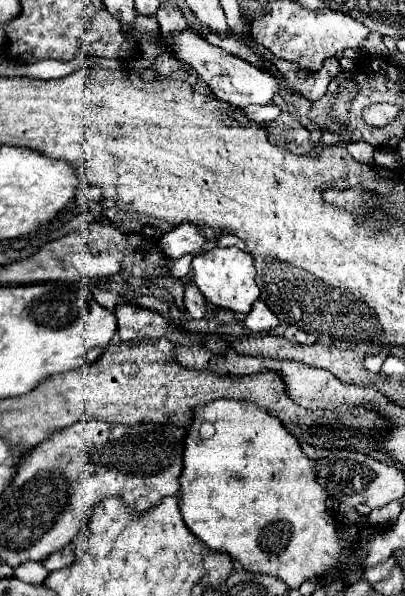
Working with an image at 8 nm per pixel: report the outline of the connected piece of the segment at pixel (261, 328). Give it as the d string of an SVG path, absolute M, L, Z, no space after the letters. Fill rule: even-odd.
M257 300L251 308L251 312L245 318L245 328L253 334L261 334L261 332L269 332L271 328L275 328L279 324L277 316L267 308L267 304L263 300Z

